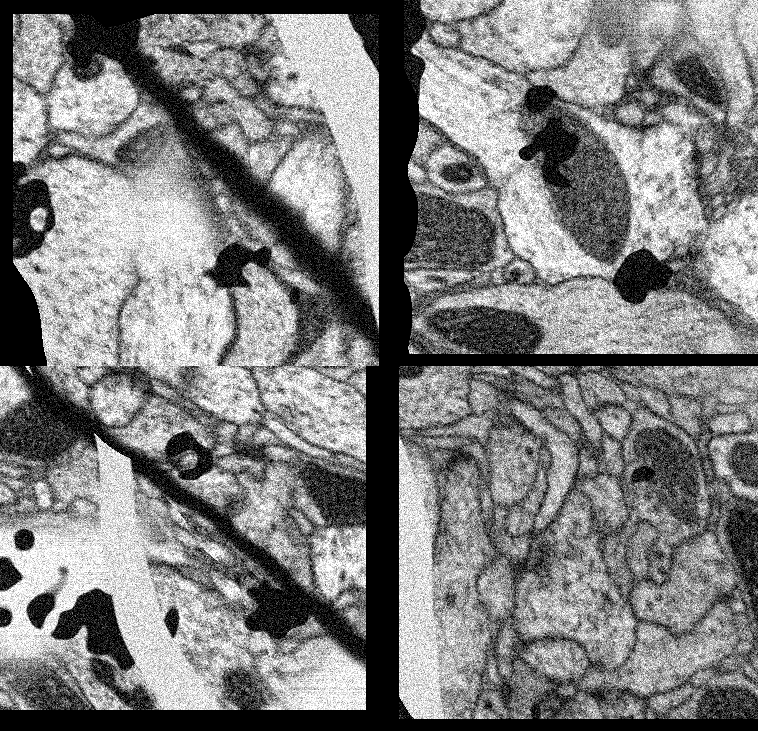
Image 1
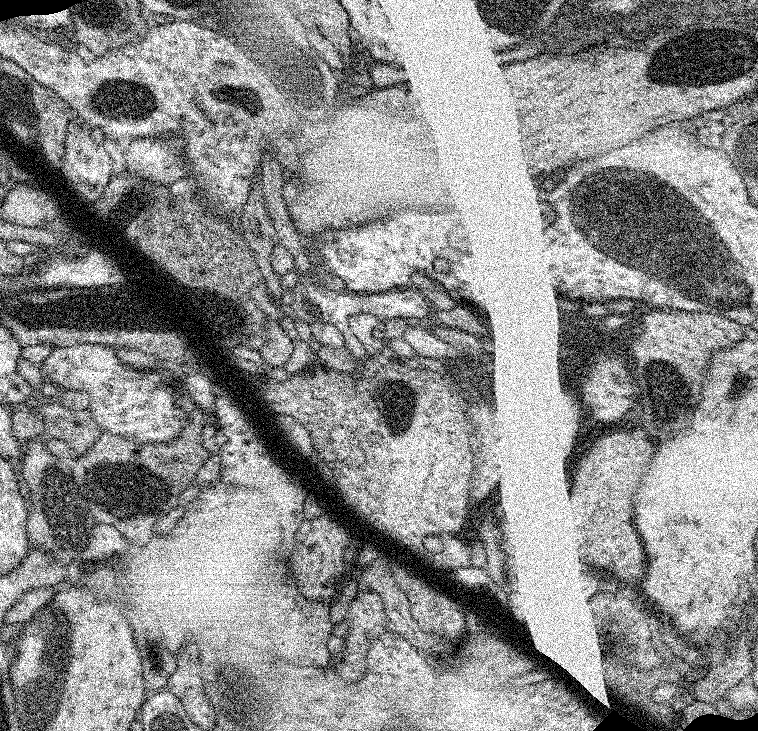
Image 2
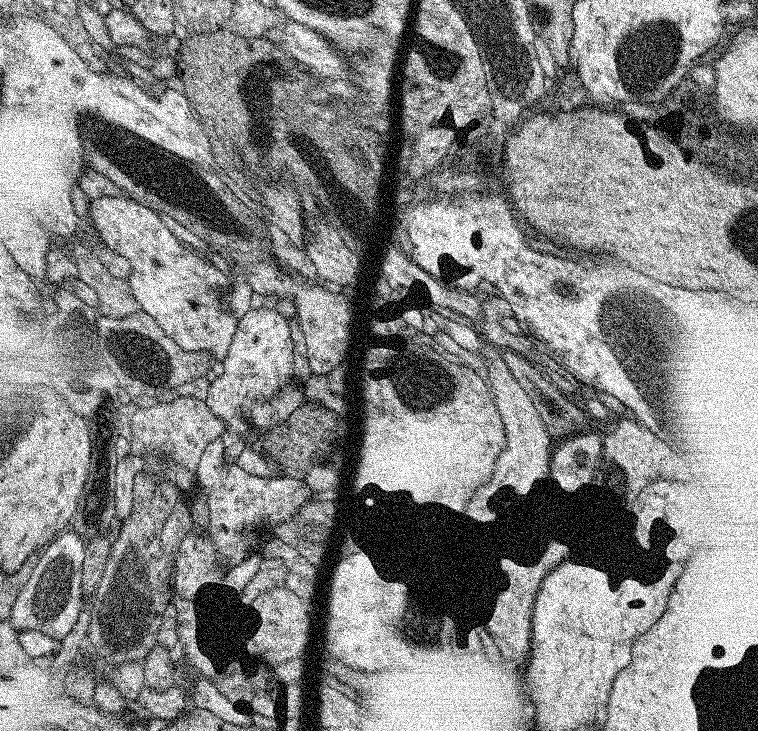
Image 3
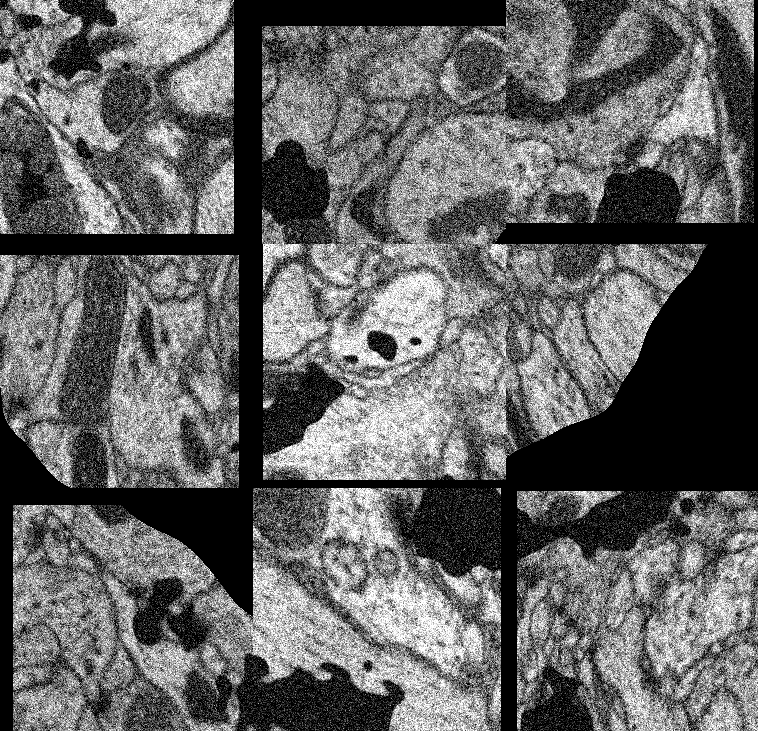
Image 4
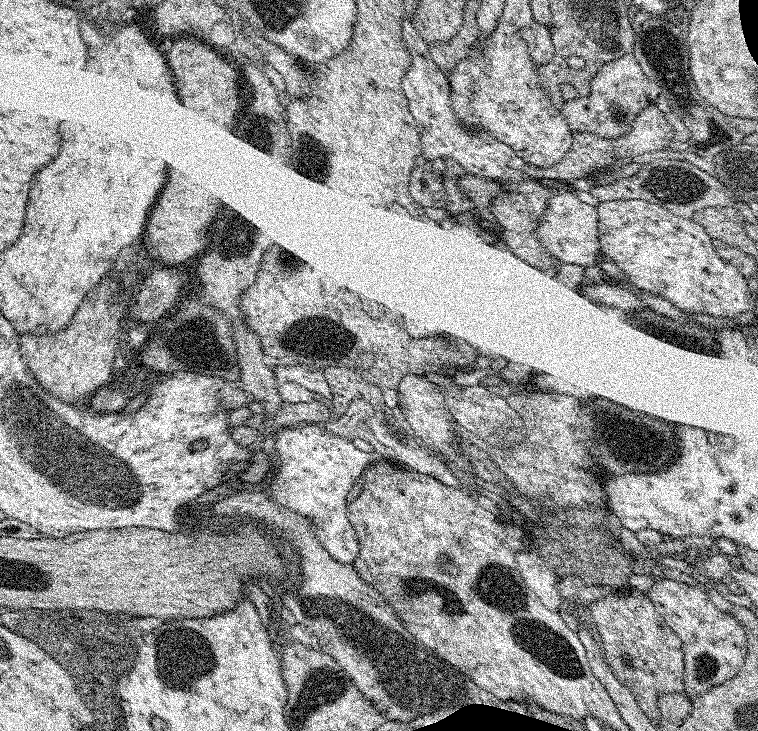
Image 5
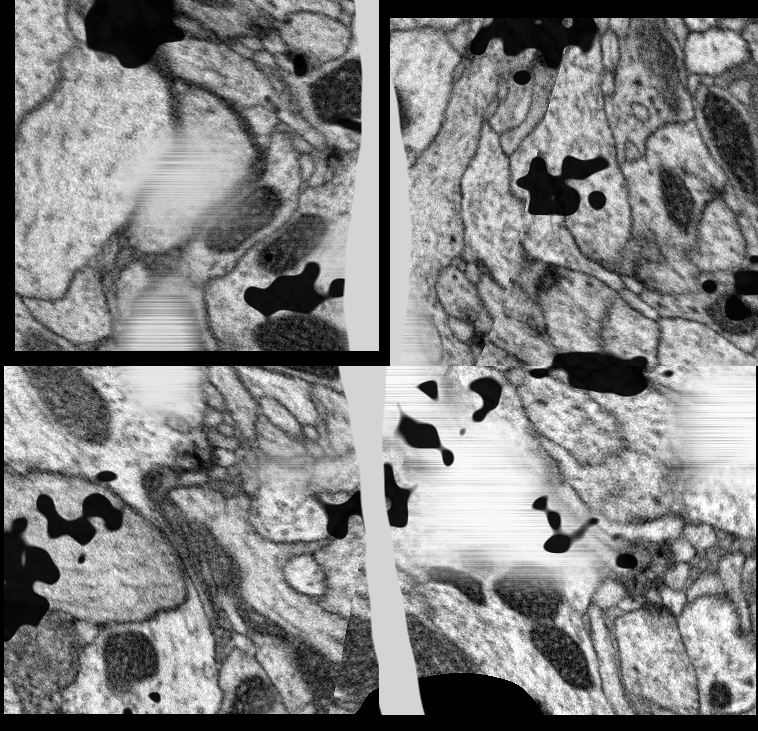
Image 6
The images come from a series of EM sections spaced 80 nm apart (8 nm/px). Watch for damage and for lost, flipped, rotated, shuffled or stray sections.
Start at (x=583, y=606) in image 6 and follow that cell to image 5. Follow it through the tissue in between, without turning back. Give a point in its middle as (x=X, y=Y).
(x=538, y=576)

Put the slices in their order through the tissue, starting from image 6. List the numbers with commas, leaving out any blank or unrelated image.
6, 5, 1, 3, 2, 4

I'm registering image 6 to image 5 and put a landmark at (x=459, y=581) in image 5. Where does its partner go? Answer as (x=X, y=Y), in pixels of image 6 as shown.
(x=482, y=577)

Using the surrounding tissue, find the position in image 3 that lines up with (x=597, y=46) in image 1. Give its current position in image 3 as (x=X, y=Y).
(x=627, y=471)

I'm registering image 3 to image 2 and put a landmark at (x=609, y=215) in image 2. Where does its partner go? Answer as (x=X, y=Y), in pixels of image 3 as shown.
(x=640, y=335)

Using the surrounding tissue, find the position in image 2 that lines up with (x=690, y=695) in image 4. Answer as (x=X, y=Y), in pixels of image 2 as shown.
(x=197, y=395)

